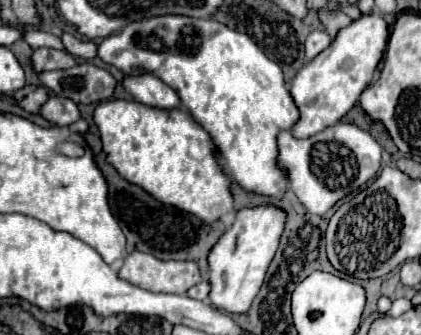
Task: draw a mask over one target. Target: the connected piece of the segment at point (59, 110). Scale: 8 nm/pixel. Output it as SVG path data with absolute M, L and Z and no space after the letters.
M51 96L41 108L41 116L57 126L71 126L81 118L77 104L61 96Z

